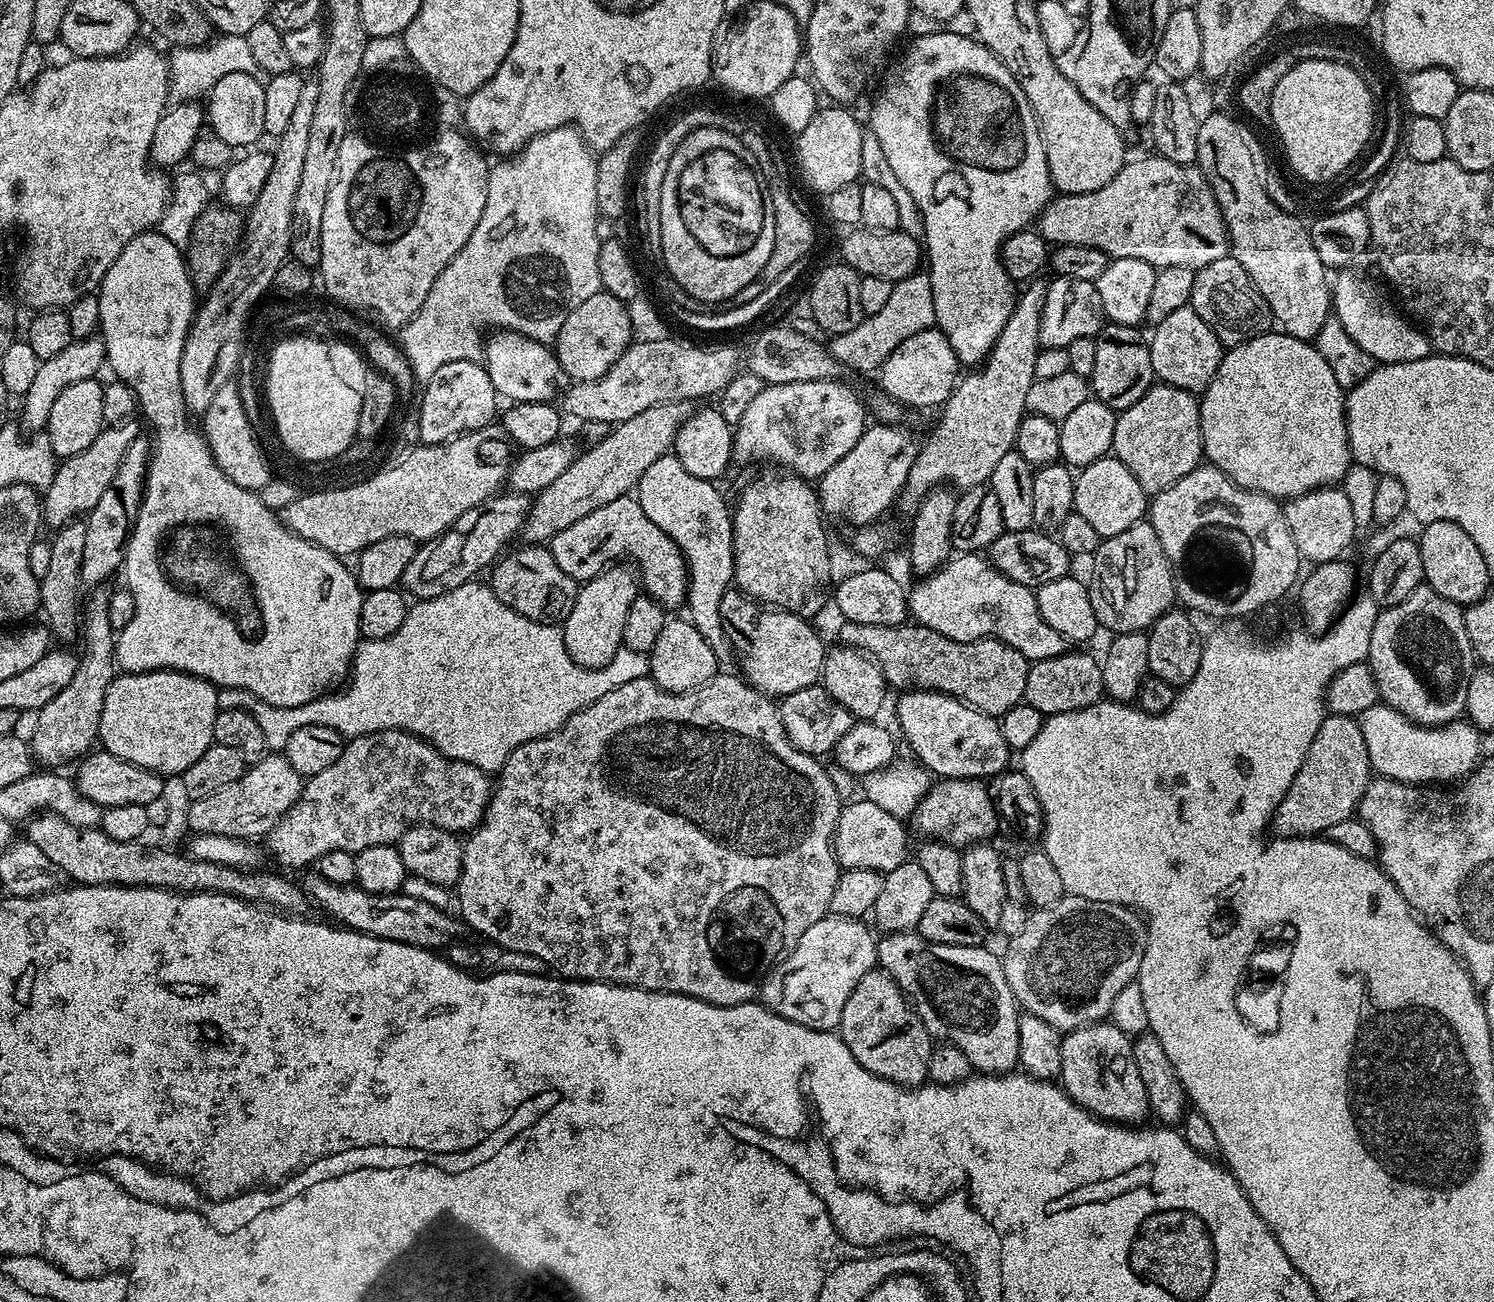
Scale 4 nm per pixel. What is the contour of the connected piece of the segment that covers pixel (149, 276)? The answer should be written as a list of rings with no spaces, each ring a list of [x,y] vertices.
[[[149,230],[138,234],[132,241],[125,246],[122,250],[122,254],[118,254],[118,258],[114,262],[114,266],[110,266],[110,270],[106,270],[104,280],[100,283],[98,289],[98,295],[100,298],[100,326],[98,329],[99,335],[104,342],[104,354],[106,357],[107,367],[112,367],[111,375],[115,379],[126,382],[134,390],[136,395],[136,402],[139,411],[144,412],[144,416],[148,419],[150,427],[156,431],[156,440],[154,436],[154,451],[152,453],[152,459],[150,461],[151,471],[154,473],[154,478],[149,478],[144,481],[144,497],[140,503],[140,509],[136,515],[136,521],[132,523],[132,530],[128,534],[128,542],[124,545],[124,563],[122,565],[122,577],[124,576],[123,583],[133,592],[134,596],[134,618],[124,628],[119,629],[118,635],[114,640],[114,656],[118,661],[119,667],[124,672],[163,672],[165,670],[169,672],[185,672],[191,676],[200,676],[204,680],[209,680],[211,684],[215,684],[217,689],[221,688],[237,688],[238,690],[246,690],[252,696],[258,697],[262,702],[266,702],[270,706],[302,706],[306,702],[316,700],[319,696],[323,696],[333,690],[339,689],[341,685],[348,679],[349,672],[352,671],[352,658],[356,654],[356,646],[360,643],[362,637],[360,634],[360,611],[362,610],[362,602],[364,601],[362,595],[362,589],[359,584],[356,583],[356,578],[351,567],[348,568],[343,559],[333,554],[330,550],[326,550],[322,546],[314,546],[310,542],[306,542],[306,538],[298,538],[298,534],[294,534],[289,528],[284,525],[283,519],[275,511],[268,509],[260,501],[259,495],[250,490],[246,490],[242,486],[237,486],[235,482],[230,482],[230,478],[226,478],[226,474],[222,474],[222,470],[218,466],[218,462],[214,462],[214,454],[210,450],[210,446],[204,441],[203,431],[199,427],[196,428],[191,424],[190,413],[187,406],[184,404],[182,398],[182,382],[180,381],[180,363],[182,362],[182,350],[184,349],[184,343],[188,337],[188,329],[192,326],[192,318],[196,315],[196,309],[198,307],[198,295],[197,289],[194,287],[191,275],[186,263],[185,253],[182,248],[175,245],[174,242],[170,242],[169,238],[164,237],[158,230]]]

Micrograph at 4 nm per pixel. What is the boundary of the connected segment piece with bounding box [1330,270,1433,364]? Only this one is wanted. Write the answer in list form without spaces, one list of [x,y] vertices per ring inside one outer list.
[[[1337,271],[1330,284],[1330,295],[1332,297],[1331,311],[1334,313],[1335,319],[1342,322],[1342,328],[1346,330],[1346,334],[1350,334],[1350,338],[1354,338],[1354,342],[1358,342],[1358,346],[1362,346],[1362,350],[1366,350],[1366,354],[1370,354],[1373,361],[1379,362],[1380,364],[1418,362],[1418,358],[1426,358],[1430,355],[1433,347],[1428,340],[1427,331],[1417,327],[1407,315],[1404,315],[1405,317],[1400,316],[1401,309],[1399,307],[1396,309],[1366,277],[1359,276],[1358,273],[1352,271]]]

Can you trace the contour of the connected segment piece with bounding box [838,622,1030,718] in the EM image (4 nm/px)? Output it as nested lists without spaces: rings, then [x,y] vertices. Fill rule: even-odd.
[[[847,622],[841,625],[839,643],[870,656],[880,668],[889,689],[944,692],[956,700],[963,700],[969,708],[997,718],[1004,717],[1013,706],[1023,701],[1030,662],[1014,650],[1014,646],[1006,646],[1001,640],[958,642],[915,622],[898,626]]]

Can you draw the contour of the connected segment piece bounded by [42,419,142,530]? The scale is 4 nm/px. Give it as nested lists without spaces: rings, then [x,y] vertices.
[[[130,419],[107,425],[98,438],[94,438],[94,442],[82,450],[82,454],[74,454],[59,461],[54,478],[42,496],[42,520],[47,527],[49,524],[49,529],[55,530],[74,519],[87,517],[92,508],[98,506],[98,498],[102,498],[114,474],[118,474],[118,466],[122,466],[122,457],[126,450],[130,450],[130,442],[141,435],[142,428],[136,423],[135,419]]]

